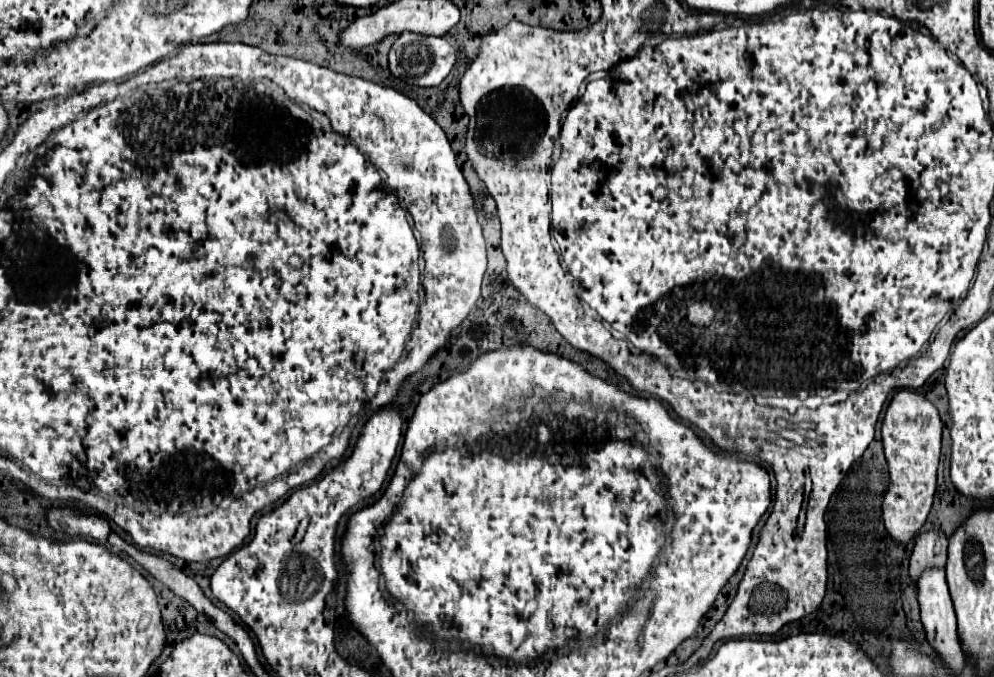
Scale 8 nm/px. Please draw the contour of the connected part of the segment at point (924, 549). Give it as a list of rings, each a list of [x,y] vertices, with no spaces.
[[[925,531],[917,535],[909,563],[911,581],[917,583],[921,573],[927,569],[933,567],[945,569],[945,563],[947,563],[947,537],[941,531]]]

